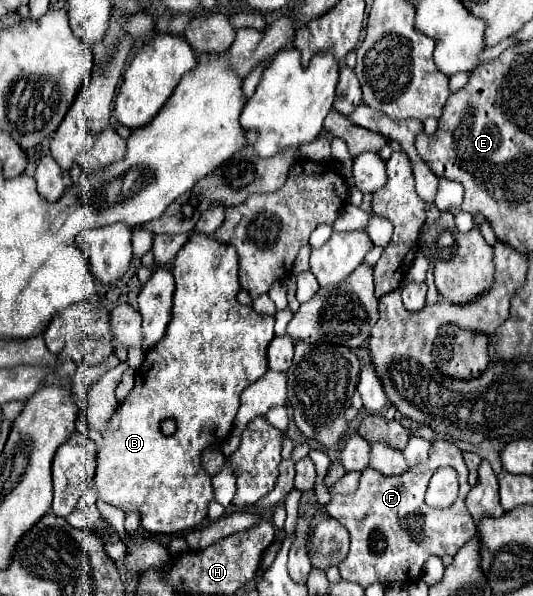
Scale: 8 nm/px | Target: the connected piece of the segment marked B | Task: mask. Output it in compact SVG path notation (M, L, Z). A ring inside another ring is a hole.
M193 232L175 256L171 272L175 276L175 296L167 334L157 346L147 350L145 362L135 372L131 394L109 416L107 430L97 448L95 470L99 498L123 512L137 512L143 530L149 534L183 534L197 528L207 518L207 508L215 494L211 476L201 466L201 456L209 448L223 448L239 410L239 394L267 372L267 348L275 338L273 316L261 316L251 306L241 306L237 302L241 286L235 248ZM167 418L177 422L173 436L163 436L159 430L159 424Z

